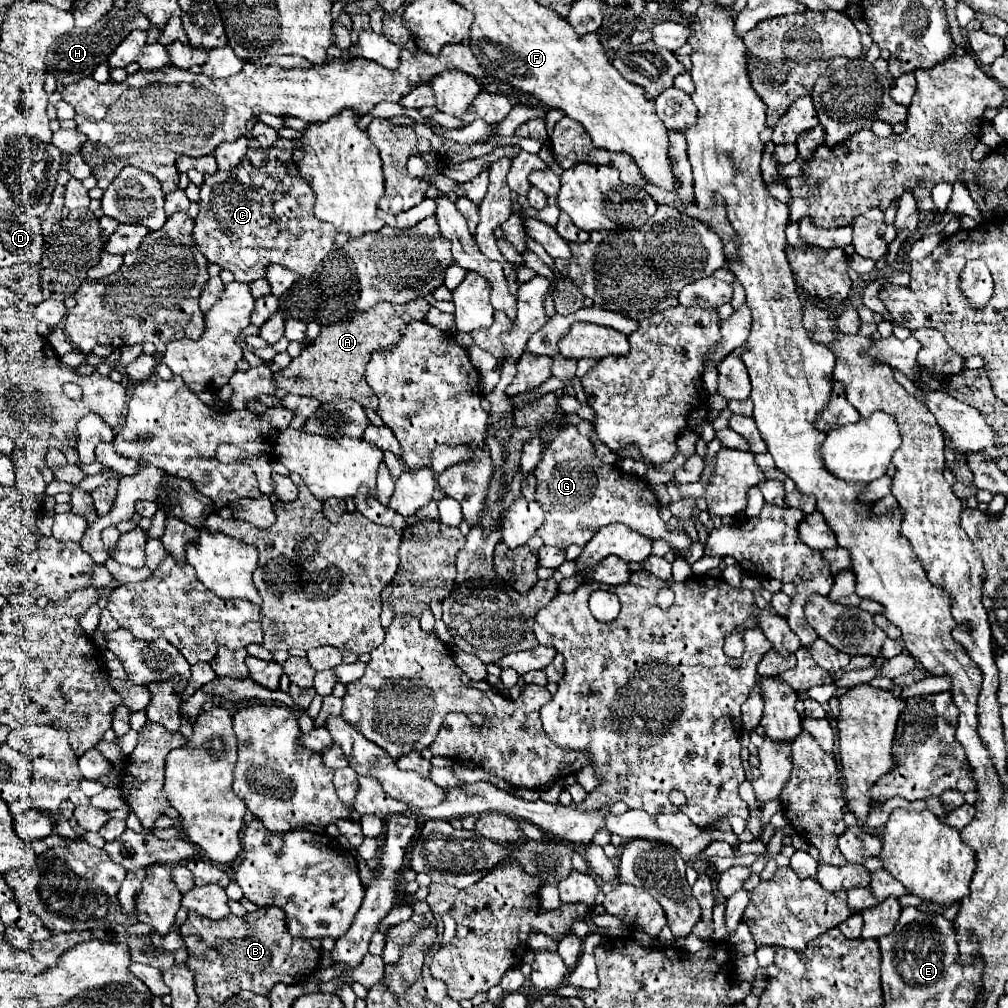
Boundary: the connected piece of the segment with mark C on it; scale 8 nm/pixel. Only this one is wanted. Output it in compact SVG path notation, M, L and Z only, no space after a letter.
M280 139L272 149L262 149L256 141L252 141L238 167L230 169L230 173L216 171L214 175L204 177L200 187L200 213L196 217L192 237L210 263L230 271L238 281L252 283L266 277L266 269L274 263L280 263L300 275L312 275L320 261L334 249L336 229L314 217L314 191L306 181L302 181L302 175L294 165L294 144L294 139Z

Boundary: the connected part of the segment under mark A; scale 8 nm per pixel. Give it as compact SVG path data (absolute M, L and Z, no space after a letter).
M426 299L410 301L404 305L390 305L390 303L378 303L374 305L374 311L362 311L356 313L352 319L346 319L346 315L338 317L334 325L322 327L320 335L304 347L304 351L292 359L286 371L276 373L276 385L296 395L306 397L318 397L324 401L348 401L354 399L362 407L378 407L378 397L374 397L374 391L368 387L364 377L364 365L370 359L370 353L380 347L392 347L398 343L404 327L412 319L424 319L430 305Z

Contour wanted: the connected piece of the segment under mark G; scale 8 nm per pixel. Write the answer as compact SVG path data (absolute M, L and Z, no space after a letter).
M566 425L558 435L546 445L542 459L534 471L536 475L536 501L542 507L552 507L546 513L538 535L546 545L568 549L572 543L584 547L600 527L610 523L624 523L642 537L664 539L672 545L678 545L678 551L684 553L690 547L688 535L668 533L666 523L658 513L658 501L654 495L646 495L646 481L638 481L630 473L620 471L614 465L606 465L596 457L594 445L588 437L580 435L576 425Z

